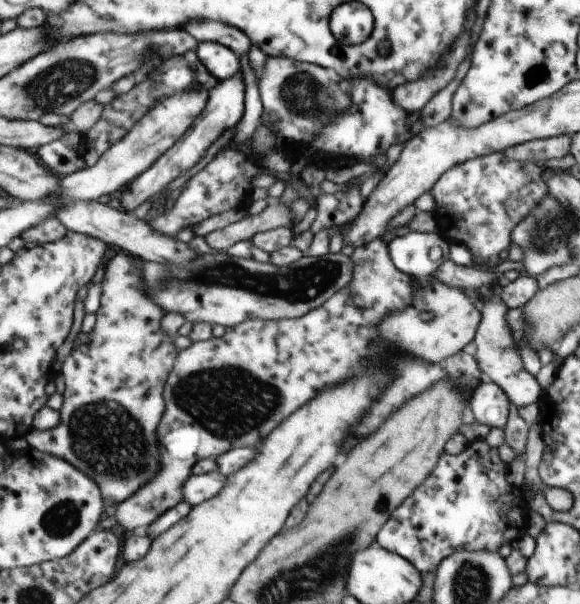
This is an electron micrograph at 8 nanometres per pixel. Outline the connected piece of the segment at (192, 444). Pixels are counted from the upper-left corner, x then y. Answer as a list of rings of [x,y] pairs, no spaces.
[[[382,238],[375,239],[366,245],[356,247],[353,253],[350,255],[354,266],[354,274],[350,286],[344,287],[344,290],[336,292],[322,305],[312,309],[310,312],[303,314],[302,317],[296,317],[295,319],[282,319],[279,321],[269,321],[264,319],[248,319],[239,325],[233,327],[227,327],[226,334],[220,338],[212,337],[207,341],[194,342],[190,347],[184,349],[179,354],[179,360],[175,364],[175,368],[172,369],[171,376],[168,379],[168,390],[164,394],[164,398],[168,398],[167,412],[164,413],[163,420],[159,426],[158,432],[164,434],[164,470],[148,484],[144,486],[144,490],[135,492],[127,501],[116,506],[115,518],[117,522],[124,526],[126,530],[136,530],[140,526],[150,526],[154,520],[158,520],[158,516],[166,514],[168,510],[176,508],[182,500],[184,500],[184,484],[188,482],[188,478],[192,476],[192,470],[203,459],[222,457],[224,453],[234,448],[242,448],[242,446],[252,446],[256,448],[262,440],[266,440],[274,428],[278,428],[284,420],[288,420],[296,408],[300,408],[302,404],[306,404],[310,398],[314,398],[320,390],[324,388],[330,388],[330,386],[338,386],[342,384],[344,380],[352,378],[356,372],[360,372],[362,368],[370,366],[370,364],[358,364],[366,350],[368,350],[368,340],[370,340],[370,332],[374,332],[375,325],[378,325],[382,318],[388,316],[390,313],[398,313],[401,310],[407,308],[408,305],[413,302],[413,290],[409,284],[409,276],[400,271],[395,263],[391,261],[390,254],[388,252],[388,246]]]

